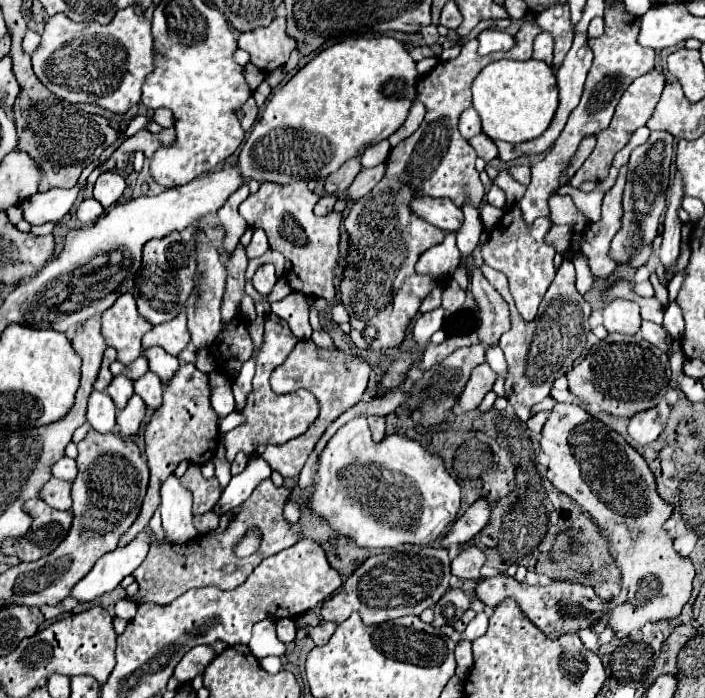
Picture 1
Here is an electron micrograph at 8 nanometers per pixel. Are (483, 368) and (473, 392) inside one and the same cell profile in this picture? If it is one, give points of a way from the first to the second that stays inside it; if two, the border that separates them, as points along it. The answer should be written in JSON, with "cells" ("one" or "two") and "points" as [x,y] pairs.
{"cells":"one","points":[[478,382]]}

